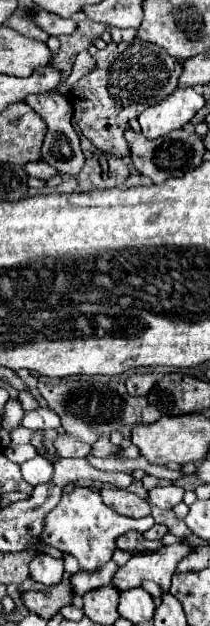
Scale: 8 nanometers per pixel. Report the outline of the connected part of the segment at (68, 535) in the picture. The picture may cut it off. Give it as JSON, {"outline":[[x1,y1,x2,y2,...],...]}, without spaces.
{"outline":[[75,487,71,493,63,493,57,507,53,507,47,513,41,541,49,547,57,547,59,551,73,555,79,561,81,569,95,571,111,559,113,551,117,549,117,545,115,545,117,537,121,537,123,533,127,533,131,529,145,533,153,523,155,521,151,515,133,519,133,517,121,515,117,511,111,511,111,507,107,507,101,501,99,491,89,489,89,487]]}

